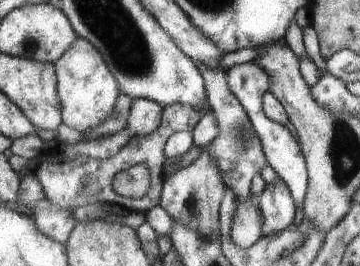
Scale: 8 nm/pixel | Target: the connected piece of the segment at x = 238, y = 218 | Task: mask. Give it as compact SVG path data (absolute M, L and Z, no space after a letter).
M251 193L248 201L236 204L231 222L231 240L241 248L254 245L262 236L263 215Z

